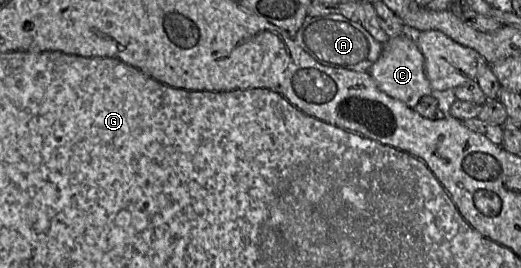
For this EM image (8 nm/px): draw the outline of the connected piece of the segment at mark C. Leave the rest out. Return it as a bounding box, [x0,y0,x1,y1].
[369,31,433,108]

